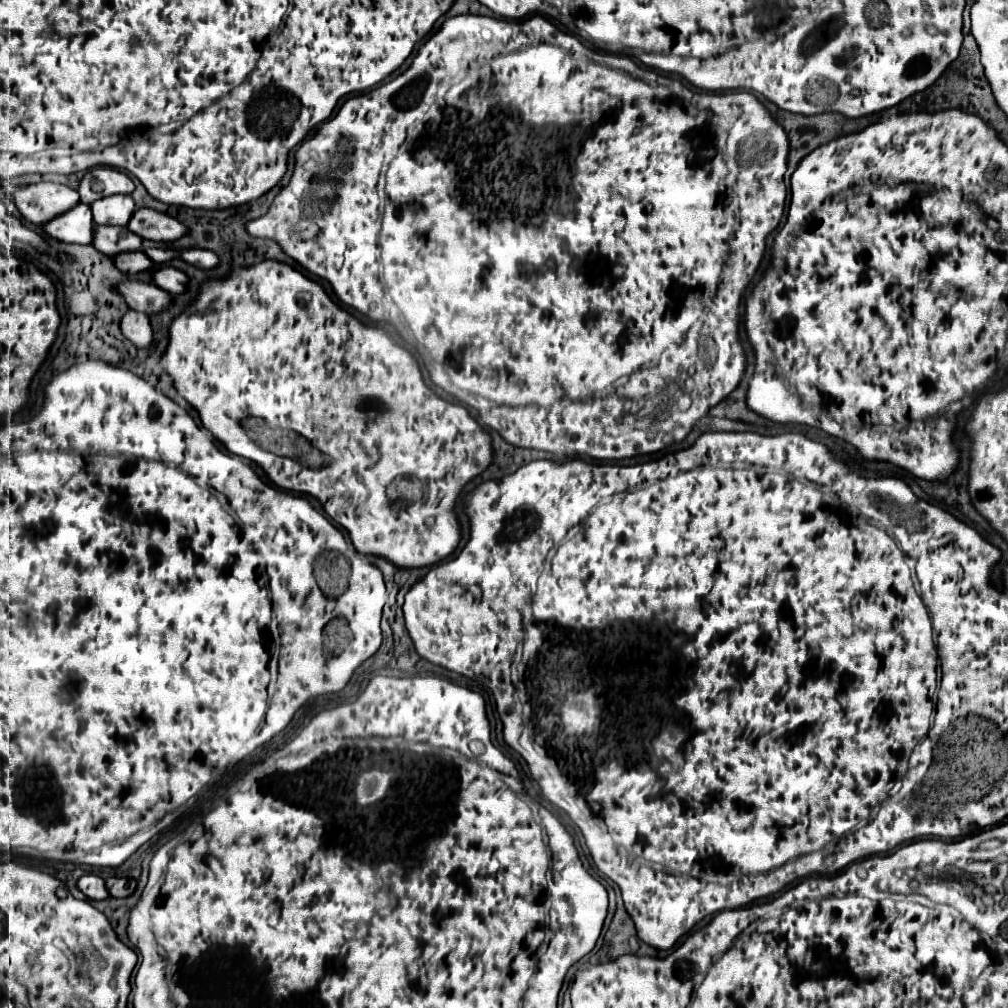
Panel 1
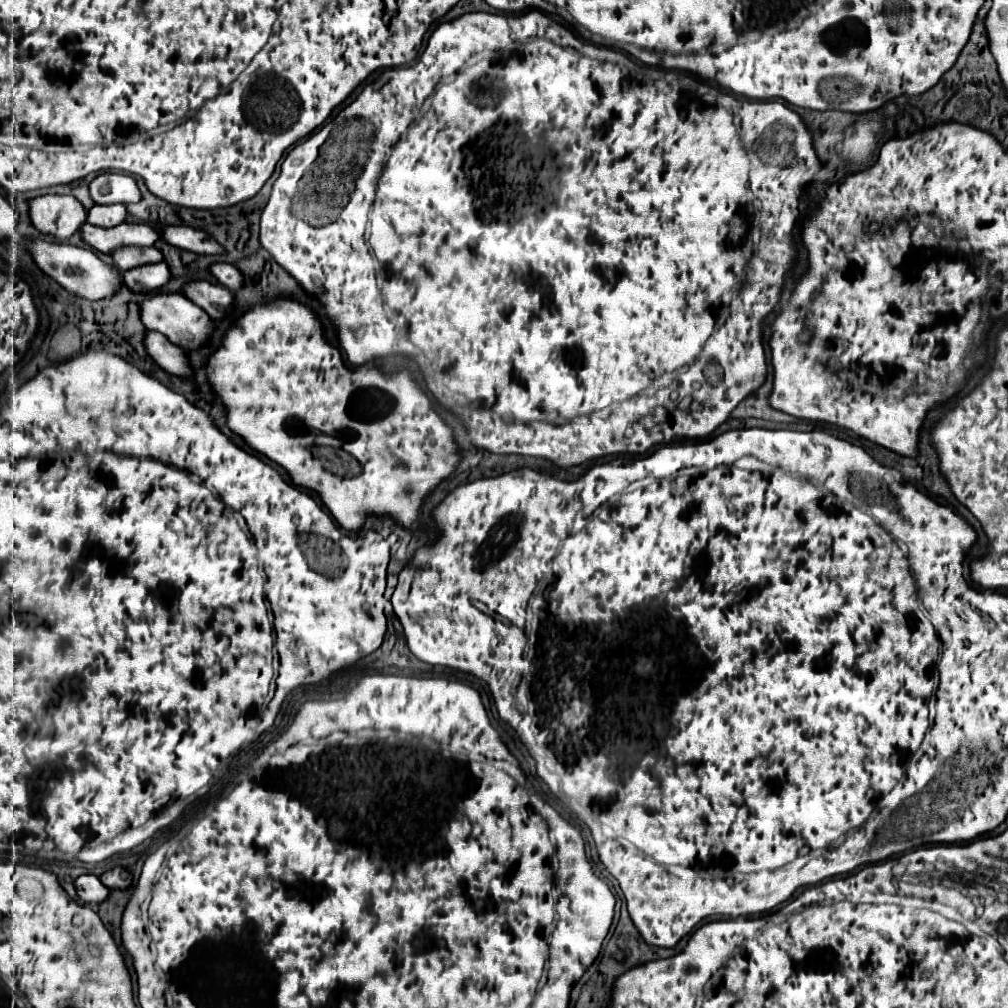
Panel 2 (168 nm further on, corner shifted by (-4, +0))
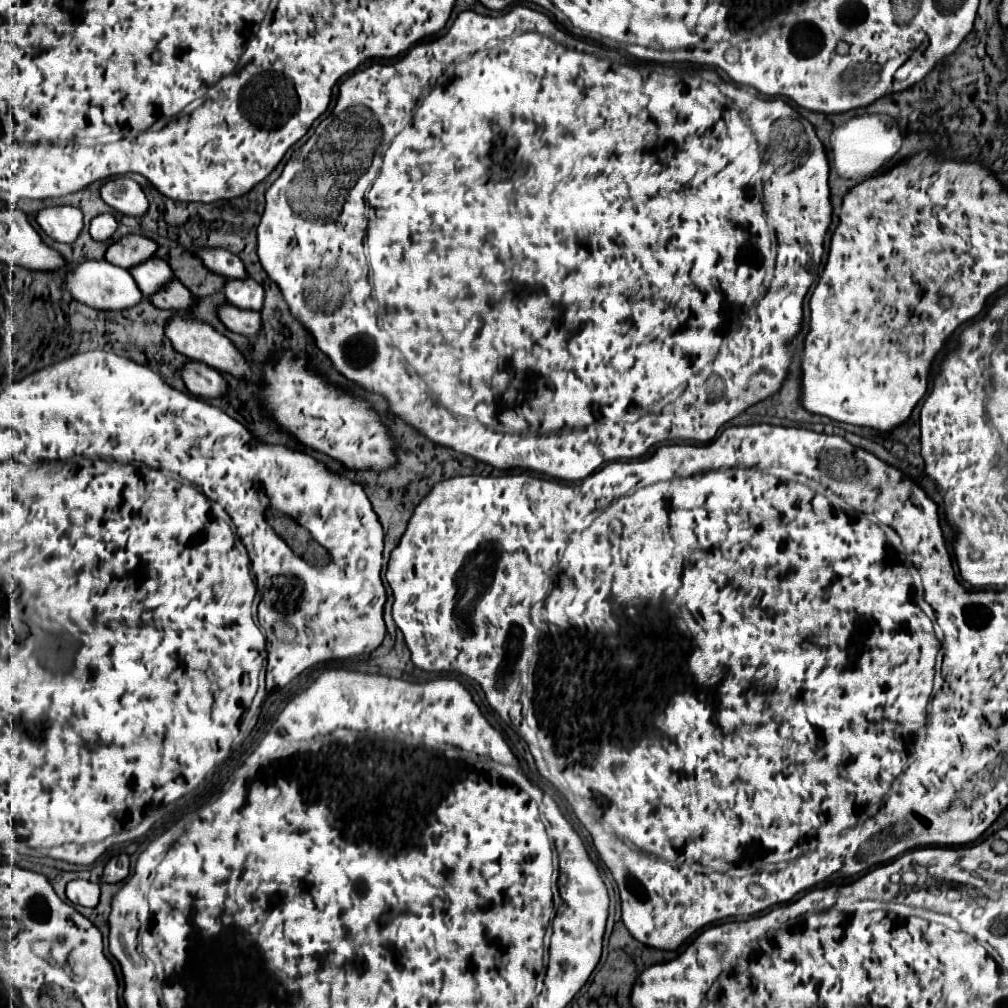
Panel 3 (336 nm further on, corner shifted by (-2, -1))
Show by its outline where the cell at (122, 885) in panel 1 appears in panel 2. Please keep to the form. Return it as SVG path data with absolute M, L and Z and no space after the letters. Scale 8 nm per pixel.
M113 867L101 875L101 881L109 889L125 889L131 885L131 875L123 867Z

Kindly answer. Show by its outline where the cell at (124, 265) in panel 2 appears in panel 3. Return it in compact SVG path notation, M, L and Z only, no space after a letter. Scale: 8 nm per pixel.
M153 256L151 260L145 260L143 264L137 264L135 268L129 268L129 272L135 278L135 282L139 284L139 290L143 294L157 292L167 280L173 278L169 264L157 256Z

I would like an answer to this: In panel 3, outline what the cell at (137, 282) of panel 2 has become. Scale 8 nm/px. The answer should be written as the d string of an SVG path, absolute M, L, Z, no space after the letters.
M169 280L163 288L159 288L159 292L155 292L155 296L147 296L147 300L157 308L187 312L191 304L191 292L179 280Z

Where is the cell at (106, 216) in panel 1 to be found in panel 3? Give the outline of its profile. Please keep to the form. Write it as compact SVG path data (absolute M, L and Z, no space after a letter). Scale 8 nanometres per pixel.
M105 212L105 214L99 214L95 216L95 220L91 220L91 236L95 240L107 240L113 236L113 232L117 230L117 220L113 214Z

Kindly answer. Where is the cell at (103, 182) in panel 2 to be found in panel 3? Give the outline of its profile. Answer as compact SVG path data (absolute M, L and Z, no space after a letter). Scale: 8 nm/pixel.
M131 178L107 180L101 186L101 198L115 210L129 216L143 216L149 208L149 202L141 186Z

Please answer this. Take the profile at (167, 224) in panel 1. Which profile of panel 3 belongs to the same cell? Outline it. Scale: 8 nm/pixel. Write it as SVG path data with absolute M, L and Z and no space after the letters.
M199 248L199 252L195 252L195 256L209 270L213 270L213 272L225 276L225 278L237 278L237 280L247 278L243 262L235 254L231 254L223 248Z

